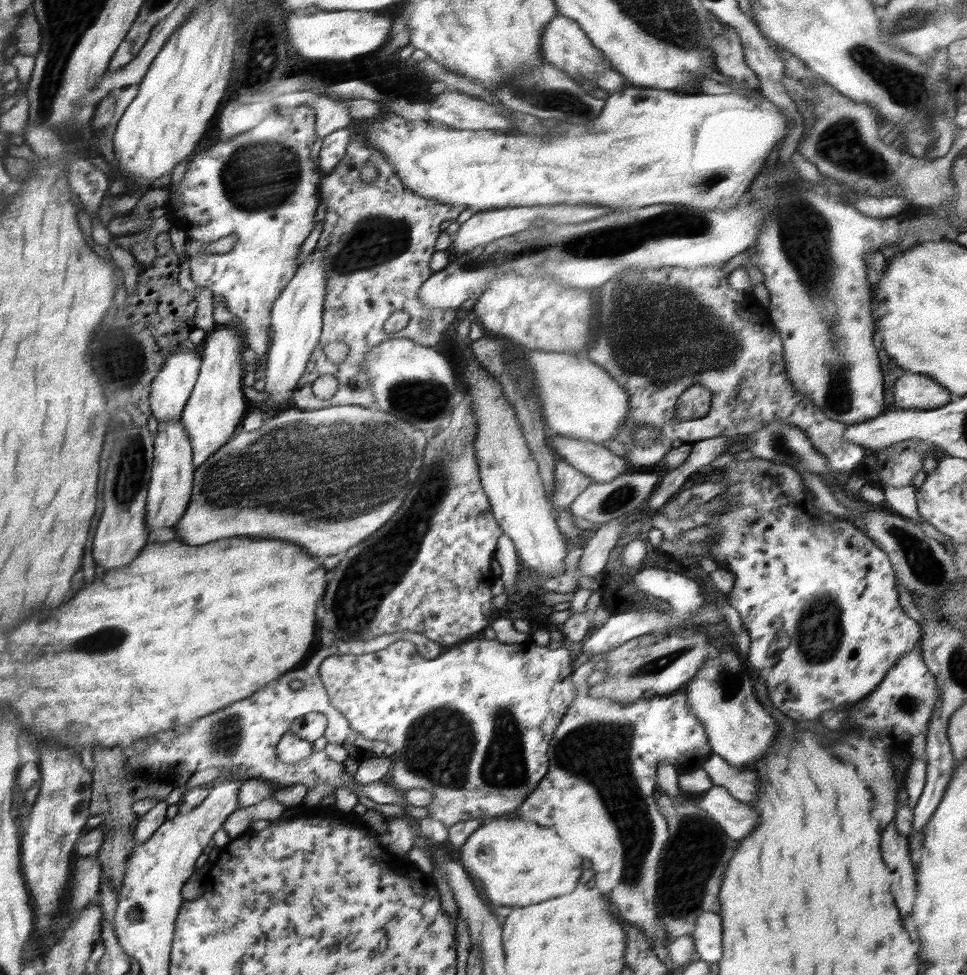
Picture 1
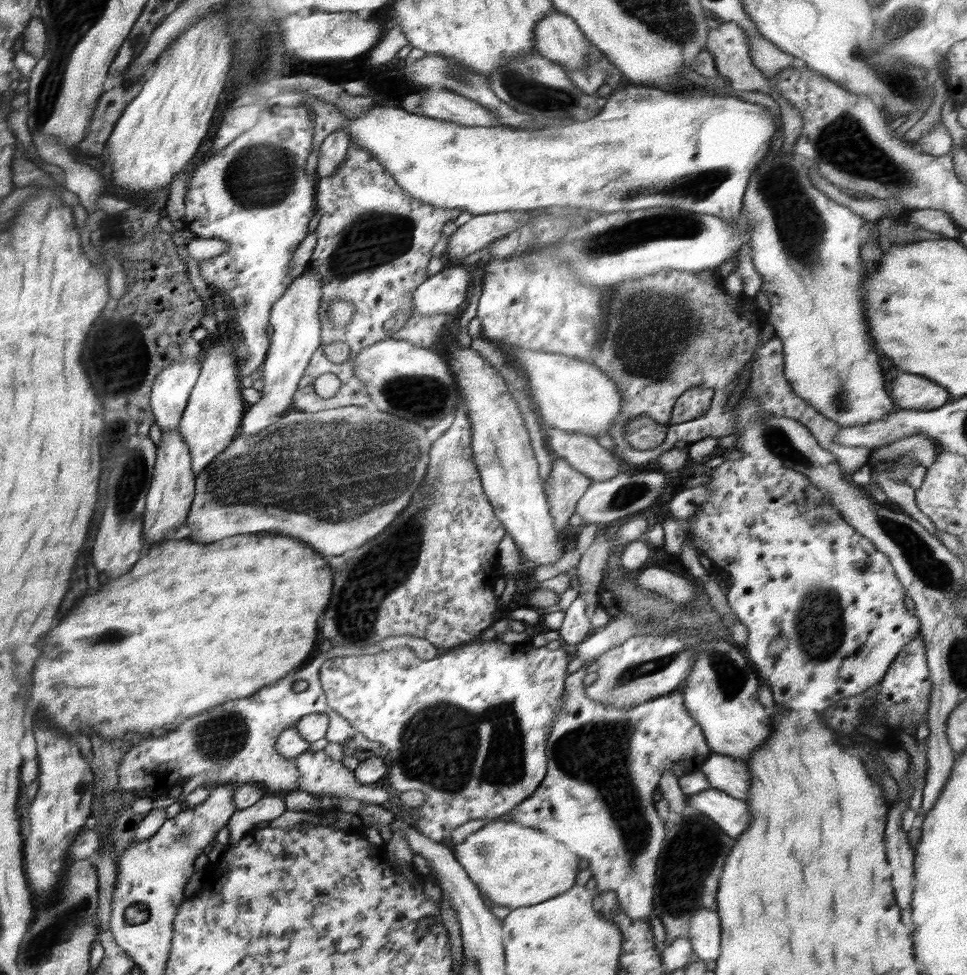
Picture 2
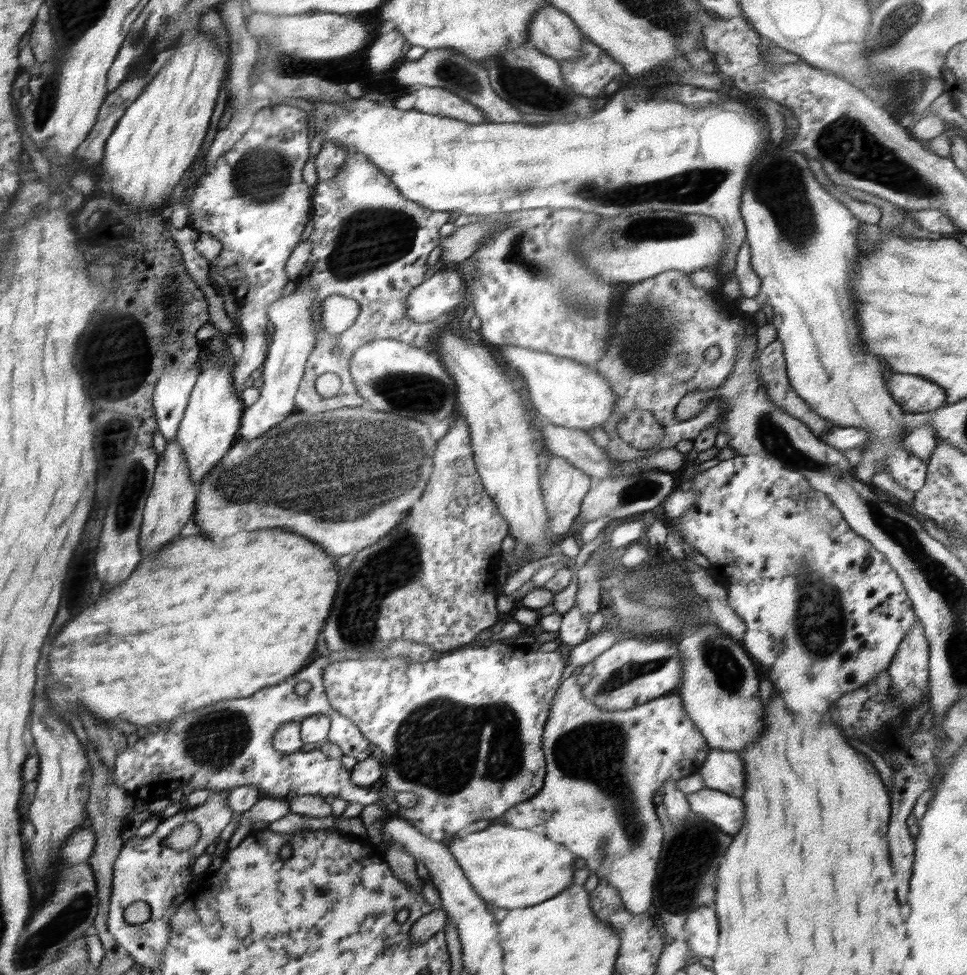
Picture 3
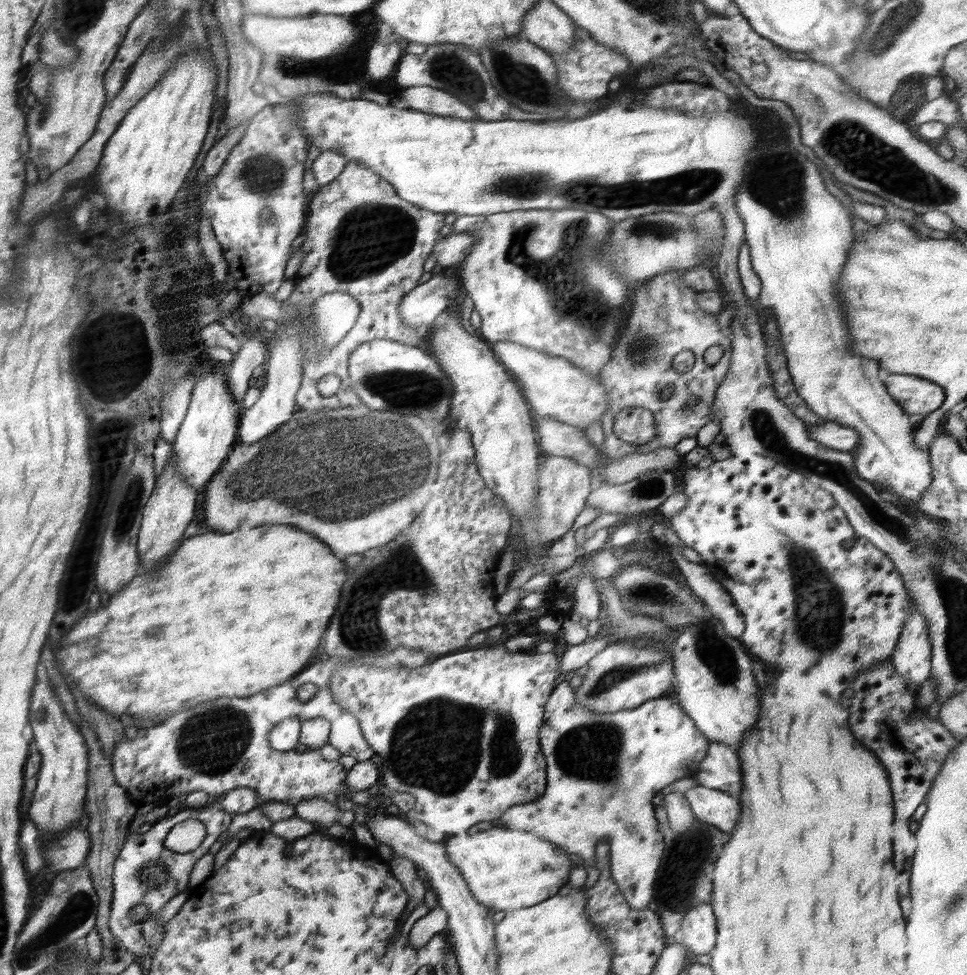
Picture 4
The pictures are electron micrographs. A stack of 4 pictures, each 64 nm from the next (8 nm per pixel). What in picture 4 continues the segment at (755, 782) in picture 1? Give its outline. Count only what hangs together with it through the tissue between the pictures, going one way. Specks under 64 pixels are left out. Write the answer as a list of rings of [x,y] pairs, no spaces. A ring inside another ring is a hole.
[[[709,742],[707,754],[703,756],[697,776],[693,776],[699,786],[723,792],[731,798],[741,794],[741,764],[737,752],[725,744]]]

